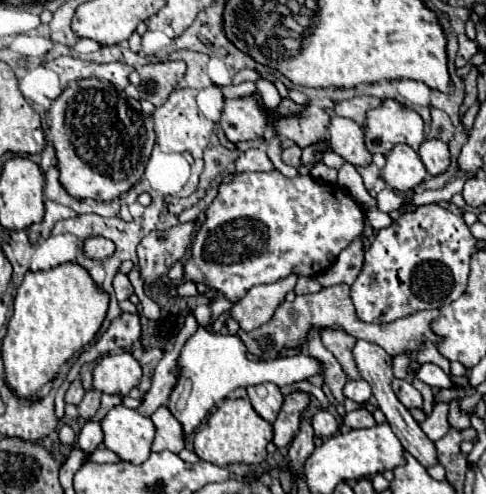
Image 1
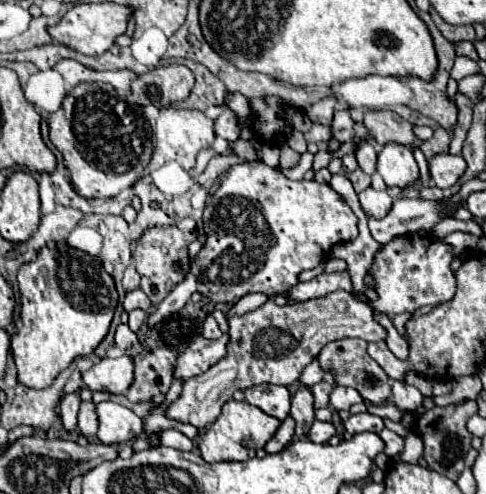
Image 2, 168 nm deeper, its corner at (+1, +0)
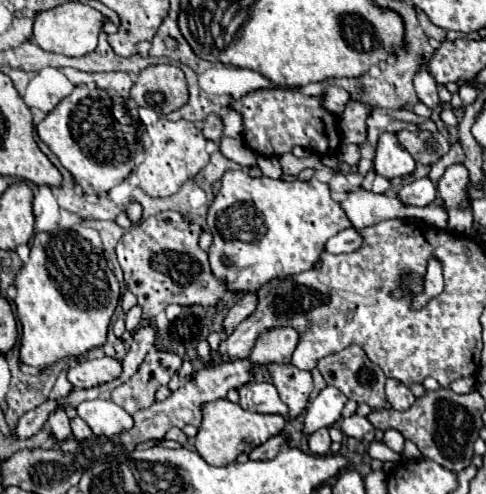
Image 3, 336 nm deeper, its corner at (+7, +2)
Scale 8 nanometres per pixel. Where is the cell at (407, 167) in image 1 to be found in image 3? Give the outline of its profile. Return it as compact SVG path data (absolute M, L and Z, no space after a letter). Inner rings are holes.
M382 133L374 157L374 171L386 179L406 177L414 171L412 155L398 143L394 133Z

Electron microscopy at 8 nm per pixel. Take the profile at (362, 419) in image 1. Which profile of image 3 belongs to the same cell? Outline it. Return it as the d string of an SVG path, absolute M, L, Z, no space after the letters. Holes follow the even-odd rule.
M352 415L352 417L342 419L340 421L340 429L342 429L344 435L354 437L354 439L360 439L364 443L374 441L374 435L376 435L374 425L366 417L360 417L360 415Z

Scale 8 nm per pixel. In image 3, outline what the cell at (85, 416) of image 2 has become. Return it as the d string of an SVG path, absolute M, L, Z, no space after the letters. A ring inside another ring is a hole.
M74 417L70 423L72 423L72 435L74 435L78 441L84 441L84 439L90 439L90 437L92 437L92 431L90 431L90 427L88 427L88 423L86 423L84 419Z

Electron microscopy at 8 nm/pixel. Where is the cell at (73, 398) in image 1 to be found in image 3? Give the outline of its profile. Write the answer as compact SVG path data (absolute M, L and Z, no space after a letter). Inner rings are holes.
M56 409L50 413L48 417L48 423L50 423L50 431L52 435L58 439L58 441L64 441L72 435L72 429L70 429L70 419L66 415L64 409Z

